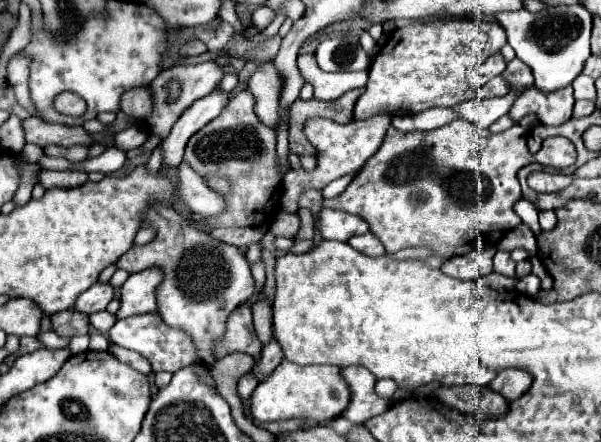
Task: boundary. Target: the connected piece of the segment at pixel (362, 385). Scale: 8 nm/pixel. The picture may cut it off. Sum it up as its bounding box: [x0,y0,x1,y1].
[342,365,390,423]

